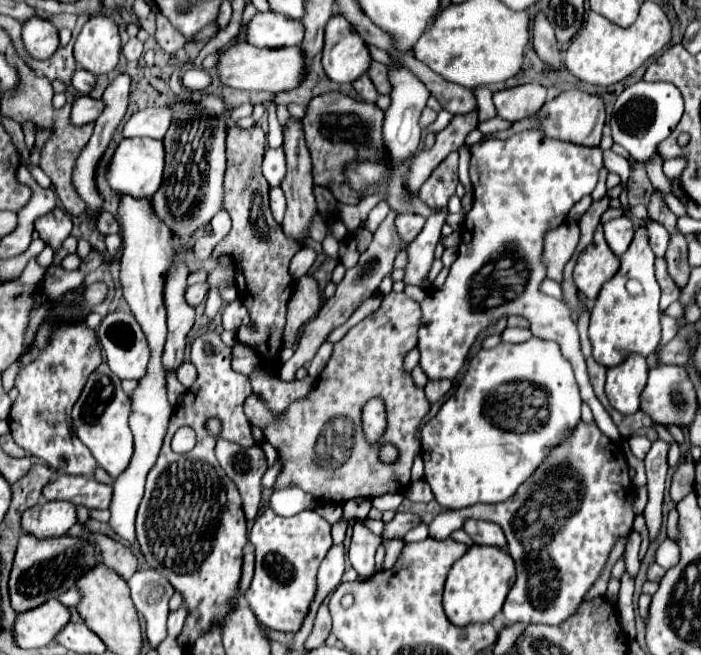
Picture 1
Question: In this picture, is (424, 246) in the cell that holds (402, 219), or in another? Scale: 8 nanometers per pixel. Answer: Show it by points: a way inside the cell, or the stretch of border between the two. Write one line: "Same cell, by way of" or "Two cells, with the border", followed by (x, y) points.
Two cells, with the border (406, 243), (412, 242), (417, 237), (417, 234), (421, 232), (426, 221)

